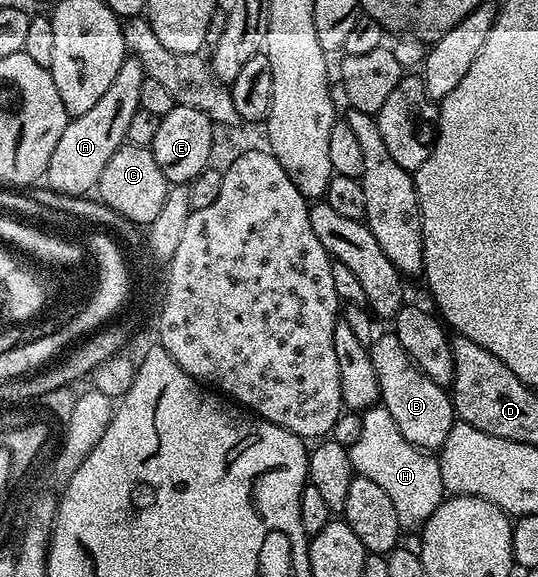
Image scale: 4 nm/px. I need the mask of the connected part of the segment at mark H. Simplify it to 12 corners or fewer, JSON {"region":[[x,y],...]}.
{"region":[[382,404],[366,409],[354,473],[378,483],[402,531],[445,498],[438,459]]}

